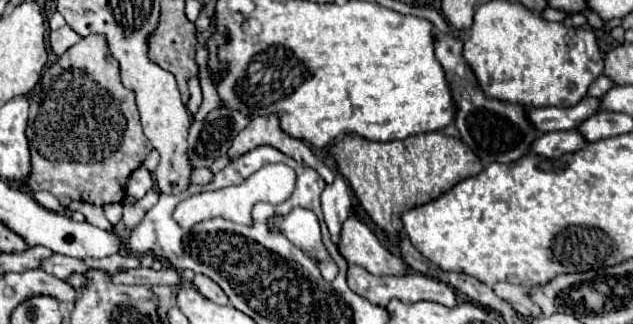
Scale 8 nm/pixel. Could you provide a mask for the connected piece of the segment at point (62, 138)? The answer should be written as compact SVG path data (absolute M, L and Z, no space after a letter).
M87 36L71 46L55 64L51 64L35 94L31 96L27 140L31 150L31 174L25 178L25 188L35 194L39 190L51 192L65 208L73 200L83 200L95 206L121 202L125 198L125 184L129 174L141 166L145 156L153 150L139 124L135 96L121 84L119 64L107 52L105 36Z

